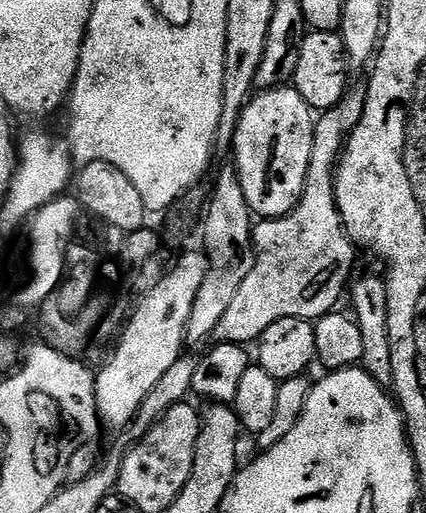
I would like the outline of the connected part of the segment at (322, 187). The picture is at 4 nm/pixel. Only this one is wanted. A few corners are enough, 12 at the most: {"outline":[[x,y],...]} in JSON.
{"outline":[[350,88],[314,120],[299,203],[254,224],[251,275],[219,319],[245,347],[334,312],[355,252],[335,170],[363,119]]}

